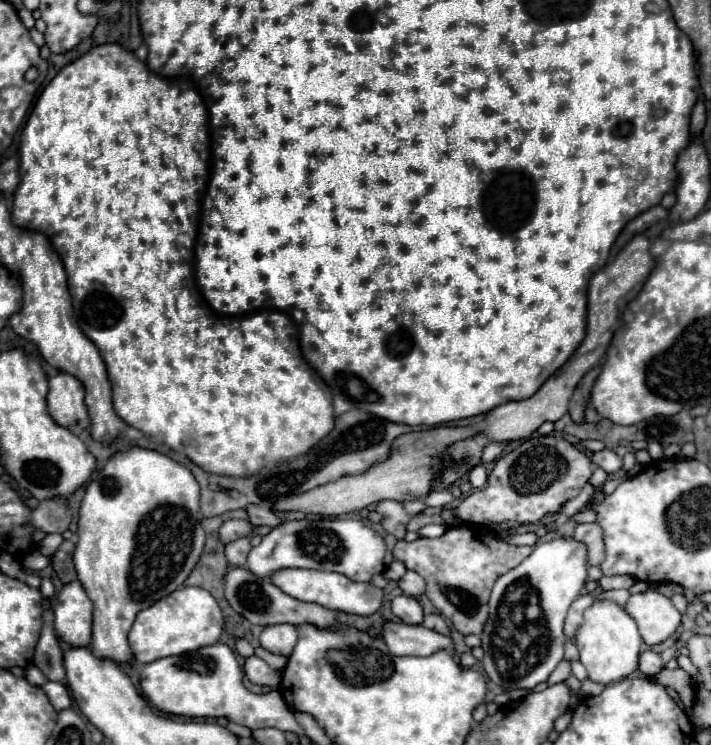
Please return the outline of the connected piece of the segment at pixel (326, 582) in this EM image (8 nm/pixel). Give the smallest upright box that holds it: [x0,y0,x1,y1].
[271,569,383,615]

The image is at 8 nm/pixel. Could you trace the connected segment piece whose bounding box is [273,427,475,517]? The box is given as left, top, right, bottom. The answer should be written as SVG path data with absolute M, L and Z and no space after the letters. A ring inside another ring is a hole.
M435 427L435 429L427 429L427 431L411 431L411 433L399 435L391 443L391 453L385 461L371 465L367 471L363 471L359 475L343 475L337 481L309 489L307 493L279 497L273 503L273 509L337 517L337 515L359 511L367 505L375 505L383 499L393 499L393 501L401 501L401 503L421 499L431 491L429 481L433 481L433 473L429 473L429 453L437 453L437 449L445 449L445 445L449 445L449 441L459 441L461 437L469 437L469 433L475 433L475 429L471 429L471 427L455 427L455 429Z

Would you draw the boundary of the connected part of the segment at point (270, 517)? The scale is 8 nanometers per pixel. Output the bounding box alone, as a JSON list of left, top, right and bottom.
[247,505,285,527]

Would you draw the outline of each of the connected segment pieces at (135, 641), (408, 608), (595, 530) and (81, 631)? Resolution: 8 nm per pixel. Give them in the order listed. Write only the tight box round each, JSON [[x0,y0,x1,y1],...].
[[129,587,225,663],[391,595,423,625],[575,523,605,565],[53,581,93,647]]

